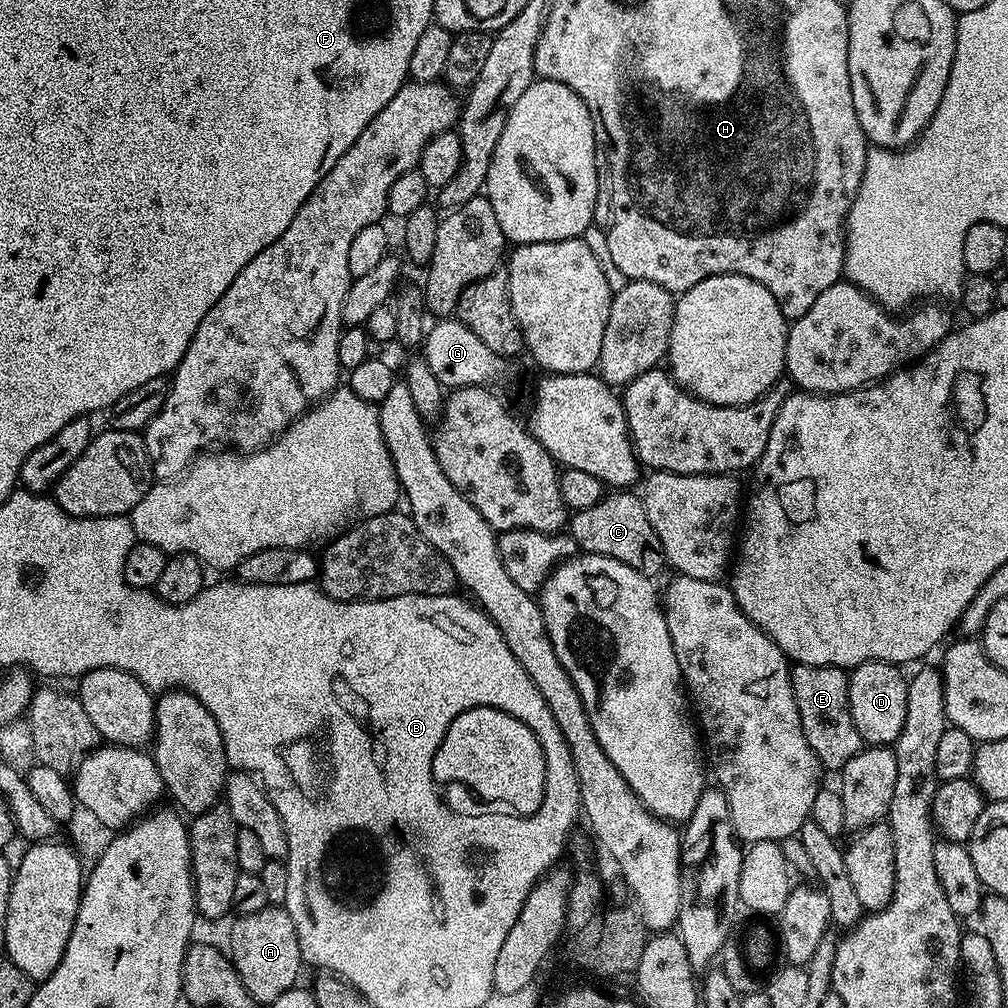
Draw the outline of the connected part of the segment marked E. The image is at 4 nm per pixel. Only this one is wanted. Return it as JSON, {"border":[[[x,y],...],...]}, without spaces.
{"border":[[[793,663],[790,668],[794,702],[798,706],[798,718],[802,718],[802,734],[806,734],[806,742],[810,742],[810,750],[820,759],[825,769],[839,770],[858,754],[862,741],[854,726],[854,718],[850,714],[850,698],[848,697],[849,673],[843,668],[826,666],[810,666]]]}

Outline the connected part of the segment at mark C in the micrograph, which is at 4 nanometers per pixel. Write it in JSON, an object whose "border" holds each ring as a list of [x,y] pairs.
{"border":[[[612,490],[594,506],[586,506],[581,512],[573,511],[570,516],[570,535],[581,553],[602,554],[606,558],[618,558],[626,566],[634,566],[638,574],[656,578],[666,568],[662,542],[646,518],[643,499],[632,490]]]}

